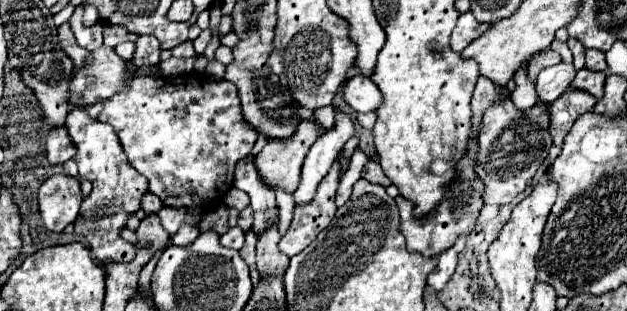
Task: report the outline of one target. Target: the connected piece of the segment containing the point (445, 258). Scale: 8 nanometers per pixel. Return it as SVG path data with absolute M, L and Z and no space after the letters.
M454 248L444 250L438 256L438 264L434 268L434 272L428 276L428 284L434 284L436 290L442 290L444 284L450 280L450 276L456 270L456 262L458 262L458 252Z

